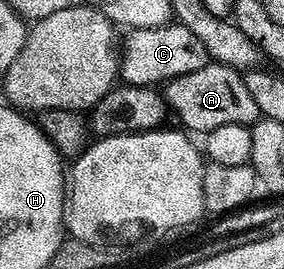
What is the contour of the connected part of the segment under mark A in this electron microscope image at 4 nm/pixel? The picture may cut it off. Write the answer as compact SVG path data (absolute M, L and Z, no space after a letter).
M213 61L206 63L204 69L196 69L196 73L184 73L166 82L164 98L173 118L175 115L183 123L179 124L190 133L205 133L220 125L249 125L260 117L256 101L252 101L252 93L248 93L243 72Z

